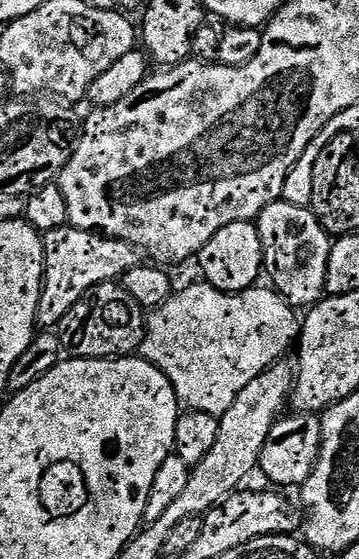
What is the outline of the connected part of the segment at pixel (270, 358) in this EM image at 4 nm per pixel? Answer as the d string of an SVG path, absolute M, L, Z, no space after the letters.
M206 283L180 288L172 293L159 309L150 310L147 317L147 334L143 336L141 356L150 365L156 365L169 379L180 406L192 413L208 413L220 418L249 383L271 365L287 348L296 344L301 328L296 310L271 289L252 287L243 293L222 293Z

